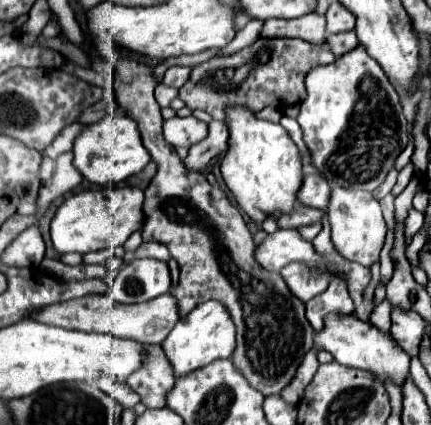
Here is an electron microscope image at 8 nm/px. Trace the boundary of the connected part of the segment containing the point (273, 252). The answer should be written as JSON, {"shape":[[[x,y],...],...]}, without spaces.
{"shape":[[[277,230],[257,246],[255,260],[271,272],[279,272],[291,262],[305,262],[309,266],[325,266],[325,260],[315,252],[311,242],[305,242],[297,230]]]}

